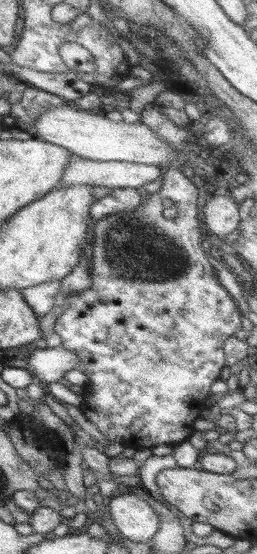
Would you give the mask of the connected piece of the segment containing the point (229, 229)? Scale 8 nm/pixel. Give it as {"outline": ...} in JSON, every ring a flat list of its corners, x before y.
{"outline":[[212,190,204,205,204,225,213,237,223,241,227,235,236,231,240,221,239,207,234,199]]}

